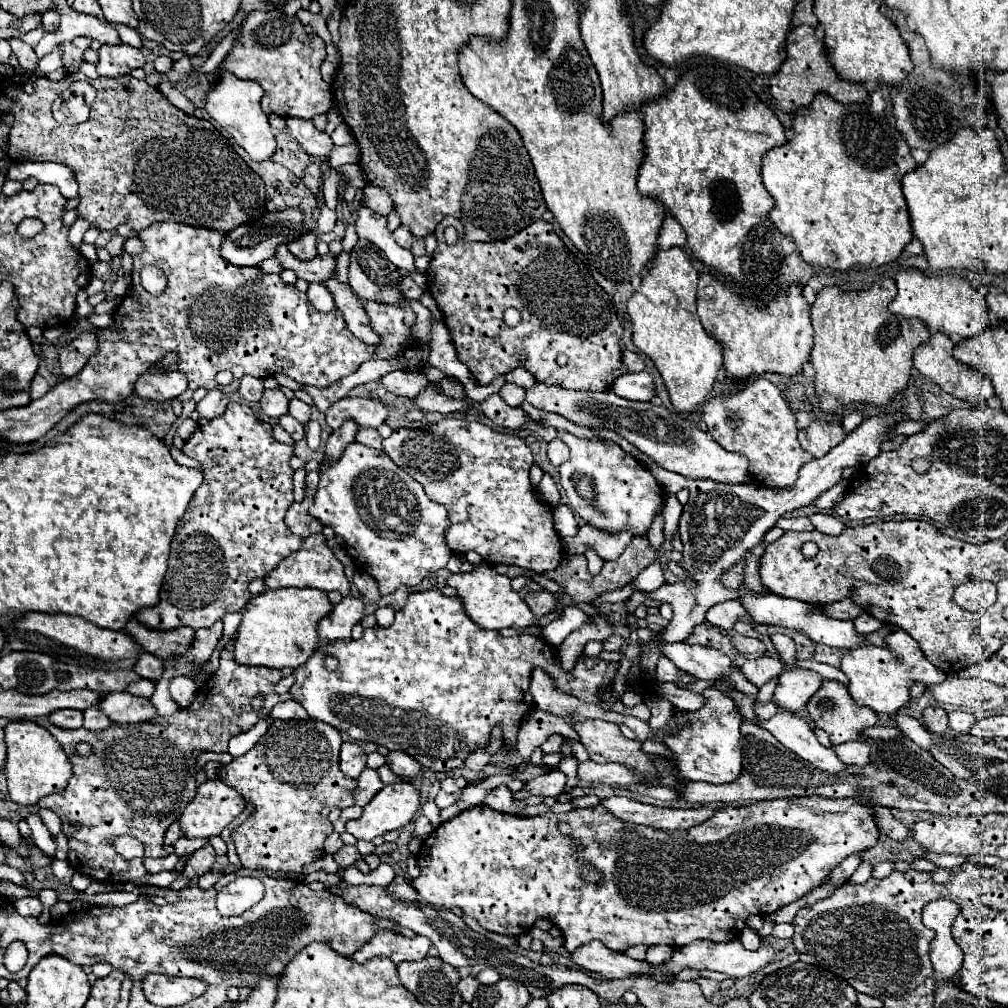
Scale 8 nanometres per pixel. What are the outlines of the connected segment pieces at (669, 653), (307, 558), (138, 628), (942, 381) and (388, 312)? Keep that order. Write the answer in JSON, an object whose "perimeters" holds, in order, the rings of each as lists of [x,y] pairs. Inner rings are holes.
{"perimeters":[[[[670,643],[664,645],[662,651],[664,657],[668,657],[678,669],[690,673],[692,677],[714,681],[724,675],[730,675],[730,683],[742,693],[754,697],[758,693],[758,689],[744,679],[740,669],[732,669],[732,661],[716,649],[702,647],[702,645],[688,645],[688,643]]],[[[314,533],[308,537],[308,547],[302,547],[296,551],[296,555],[290,555],[280,563],[280,567],[272,569],[270,575],[264,577],[266,589],[282,589],[282,587],[314,587],[324,593],[338,591],[342,597],[350,595],[350,583],[344,575],[344,565],[336,559],[334,551],[328,547],[328,541],[322,533]]],[[[132,617],[126,625],[128,635],[148,653],[166,659],[168,655],[180,655],[180,651],[188,649],[192,643],[194,629],[192,627],[176,627],[172,631],[156,631],[142,625],[136,617]]],[[[934,333],[926,345],[922,345],[916,353],[914,353],[914,367],[926,375],[928,379],[932,379],[942,391],[958,397],[960,401],[966,401],[970,405],[984,405],[992,395],[992,383],[988,377],[984,377],[984,373],[976,371],[976,369],[970,369],[970,367],[964,367],[960,365],[954,357],[952,357],[952,349],[954,349],[954,343],[950,341],[948,335],[940,335],[940,333]]],[[[362,301],[370,319],[370,327],[380,335],[380,343],[374,349],[374,359],[398,359],[404,351],[416,343],[412,339],[412,327],[416,313],[408,303],[388,305],[378,301]]]]}

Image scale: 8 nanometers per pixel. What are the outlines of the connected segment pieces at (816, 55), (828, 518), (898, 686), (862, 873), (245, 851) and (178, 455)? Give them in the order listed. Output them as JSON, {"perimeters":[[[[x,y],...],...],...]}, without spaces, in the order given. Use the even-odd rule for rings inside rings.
{"perimeters":[[[[794,27],[788,33],[788,43],[786,43],[788,57],[786,57],[786,61],[782,63],[782,67],[776,75],[768,77],[768,87],[770,87],[770,95],[774,97],[774,105],[776,105],[776,109],[780,109],[784,113],[794,113],[802,107],[808,107],[808,103],[812,103],[812,99],[818,93],[826,93],[834,101],[844,103],[844,105],[862,103],[868,95],[864,85],[846,83],[836,75],[836,71],[826,63],[822,39],[818,39],[814,33],[816,31],[812,27]]],[[[828,513],[810,515],[810,521],[816,527],[816,531],[826,533],[826,535],[840,535],[846,529],[846,525],[842,523],[842,519],[834,517],[834,515],[828,515]]],[[[894,631],[892,635],[888,635],[888,643],[890,643],[890,649],[858,647],[858,649],[846,651],[846,655],[842,657],[842,667],[840,667],[850,681],[848,691],[850,691],[852,699],[860,707],[870,707],[878,715],[880,713],[888,713],[888,715],[898,713],[910,701],[908,685],[912,681],[920,681],[920,683],[928,685],[928,683],[940,683],[946,679],[946,673],[936,668],[924,657],[918,643],[906,631]]],[[[862,863],[862,865],[854,871],[854,875],[850,877],[850,883],[862,885],[862,883],[866,883],[866,881],[870,879],[870,875],[872,875],[872,867],[870,867],[868,863]]],[[[274,721],[270,729],[260,737],[260,741],[244,755],[234,757],[232,763],[218,769],[218,779],[236,787],[246,803],[254,805],[254,813],[232,831],[234,847],[242,865],[248,869],[268,869],[284,873],[302,873],[304,865],[316,861],[324,855],[324,839],[332,833],[332,823],[322,819],[320,811],[324,807],[350,807],[354,805],[352,789],[356,781],[344,777],[338,769],[342,737],[334,727],[320,721]]],[[[171,446],[170,447],[170,454],[172,455],[172,458],[178,464],[202,470],[201,465],[200,465],[200,463],[198,461],[188,457],[180,449],[178,449],[178,448],[174,447],[174,446]]]]}

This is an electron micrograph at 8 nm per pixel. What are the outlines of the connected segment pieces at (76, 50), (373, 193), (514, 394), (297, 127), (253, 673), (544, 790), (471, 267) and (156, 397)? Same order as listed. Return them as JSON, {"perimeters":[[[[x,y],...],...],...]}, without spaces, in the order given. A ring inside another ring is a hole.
{"perimeters":[[[[76,37],[74,41],[66,41],[60,43],[58,49],[62,51],[62,63],[66,69],[76,69],[82,63],[82,55],[84,51],[90,47],[90,39],[88,37]]],[[[366,185],[364,187],[364,205],[370,211],[374,211],[378,215],[384,215],[384,217],[388,217],[388,213],[392,211],[392,199],[390,199],[390,195],[384,189],[374,187],[374,185]]],[[[504,383],[504,387],[500,389],[500,397],[510,405],[510,407],[520,407],[524,403],[524,395],[526,389],[512,385],[512,383]]],[[[286,119],[286,125],[290,129],[290,135],[302,145],[308,155],[318,157],[326,167],[330,165],[328,155],[334,149],[334,143],[326,131],[318,131],[312,121],[304,119]]],[[[232,641],[226,645],[226,649],[220,655],[220,667],[214,675],[216,679],[208,679],[206,685],[202,689],[198,689],[196,699],[192,701],[190,707],[176,711],[174,715],[170,715],[168,719],[156,719],[156,721],[142,721],[136,725],[116,725],[112,723],[110,727],[102,729],[102,731],[88,731],[84,727],[80,729],[72,729],[72,731],[64,731],[60,727],[54,727],[46,717],[44,719],[36,719],[36,723],[44,725],[54,739],[62,745],[64,753],[68,755],[70,763],[72,763],[72,777],[70,783],[66,785],[64,791],[52,793],[50,799],[40,799],[38,805],[40,807],[48,807],[54,813],[60,815],[62,819],[62,831],[68,835],[70,839],[70,851],[68,851],[68,863],[74,871],[84,873],[88,877],[96,877],[104,883],[110,883],[110,879],[114,883],[136,883],[140,879],[144,879],[148,875],[142,859],[124,859],[114,851],[114,839],[118,835],[132,835],[136,839],[140,839],[144,843],[146,855],[154,855],[158,853],[158,821],[152,821],[152,813],[158,813],[158,809],[172,809],[172,805],[188,805],[192,801],[192,797],[196,795],[196,769],[194,769],[194,753],[198,751],[228,751],[228,741],[234,735],[240,735],[248,729],[252,729],[260,719],[264,719],[272,707],[276,703],[288,701],[292,699],[290,693],[286,695],[276,695],[274,687],[280,681],[280,671],[270,669],[270,667],[240,667],[238,663],[234,663],[232,659],[234,655],[234,645]],[[256,693],[264,693],[266,701],[264,707],[256,713],[250,707],[250,699]],[[86,741],[92,745],[92,755],[88,757],[80,757],[76,755],[76,743]],[[72,821],[78,821],[80,827],[74,827]]],[[[550,769],[546,775],[534,777],[528,781],[524,791],[518,791],[514,797],[524,799],[526,795],[540,795],[540,797],[556,797],[566,789],[566,775],[558,769]]],[[[444,217],[434,235],[438,239],[438,247],[430,261],[430,293],[444,315],[444,323],[452,335],[458,359],[470,369],[480,385],[488,385],[502,371],[506,373],[518,367],[518,357],[522,355],[526,357],[522,365],[538,381],[560,383],[568,389],[606,391],[610,389],[612,381],[624,373],[620,365],[622,325],[616,317],[616,309],[610,303],[610,297],[592,279],[584,263],[566,249],[550,223],[536,221],[520,231],[520,235],[500,243],[466,243],[462,223],[456,217]],[[448,225],[458,229],[458,241],[454,245],[446,245],[444,241],[444,229]],[[508,307],[516,307],[522,315],[516,327],[508,327],[504,323],[504,311]],[[560,353],[568,357],[566,367],[558,367],[556,363]]],[[[152,367],[148,373],[140,375],[136,381],[136,393],[152,401],[170,401],[186,391],[186,375],[178,369],[164,371],[162,367]]]]}

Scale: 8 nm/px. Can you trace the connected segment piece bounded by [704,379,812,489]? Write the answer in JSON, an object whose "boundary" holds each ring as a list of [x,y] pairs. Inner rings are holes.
{"boundary":[[[756,379],[752,385],[734,395],[722,393],[720,397],[710,399],[704,405],[704,423],[714,441],[718,441],[726,451],[748,459],[750,475],[766,487],[792,487],[800,465],[812,459],[812,455],[808,455],[808,451],[804,451],[798,443],[798,431],[794,429],[796,415],[792,413],[788,401],[782,391],[766,379]]]}

